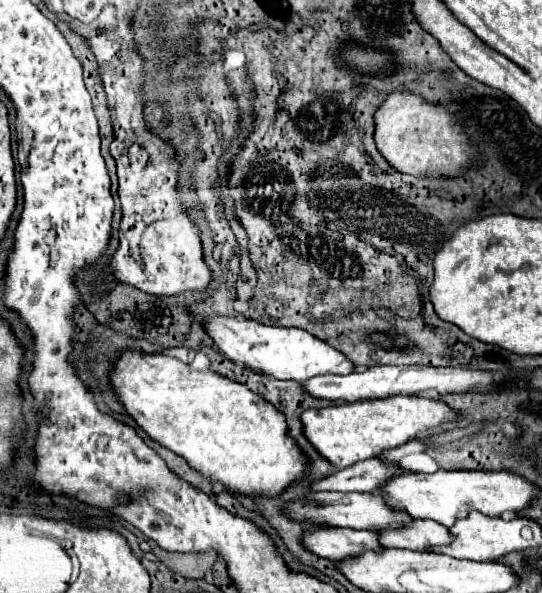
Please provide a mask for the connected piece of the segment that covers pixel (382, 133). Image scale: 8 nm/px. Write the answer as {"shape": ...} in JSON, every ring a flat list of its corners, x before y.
{"shape":[[391,93,381,109,377,109,375,143,381,155,389,161,389,165,409,175,457,175,471,161,471,157,475,157,475,149,469,145,459,123,455,123,455,117,445,113,445,109,437,105,429,105,413,93]]}

